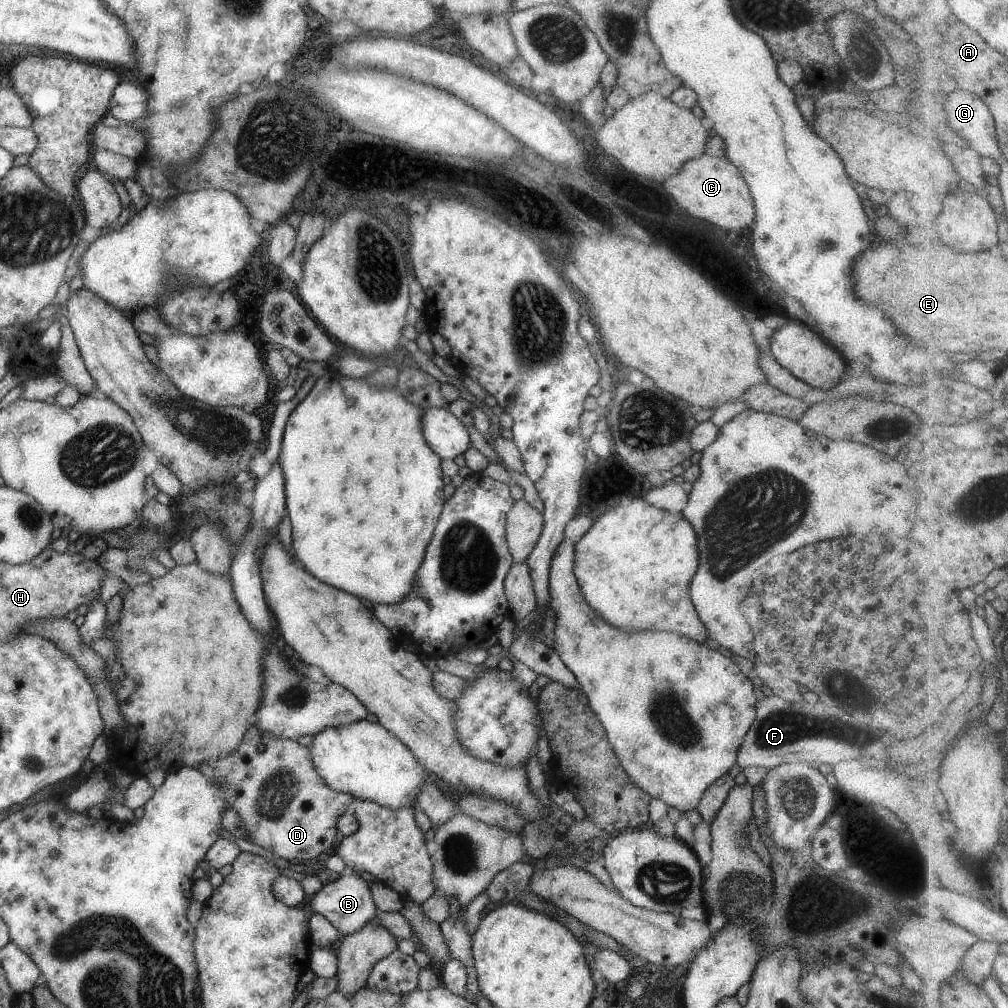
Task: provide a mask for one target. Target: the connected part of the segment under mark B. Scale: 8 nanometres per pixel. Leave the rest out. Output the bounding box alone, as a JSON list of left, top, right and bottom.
[312,871,377,937]

